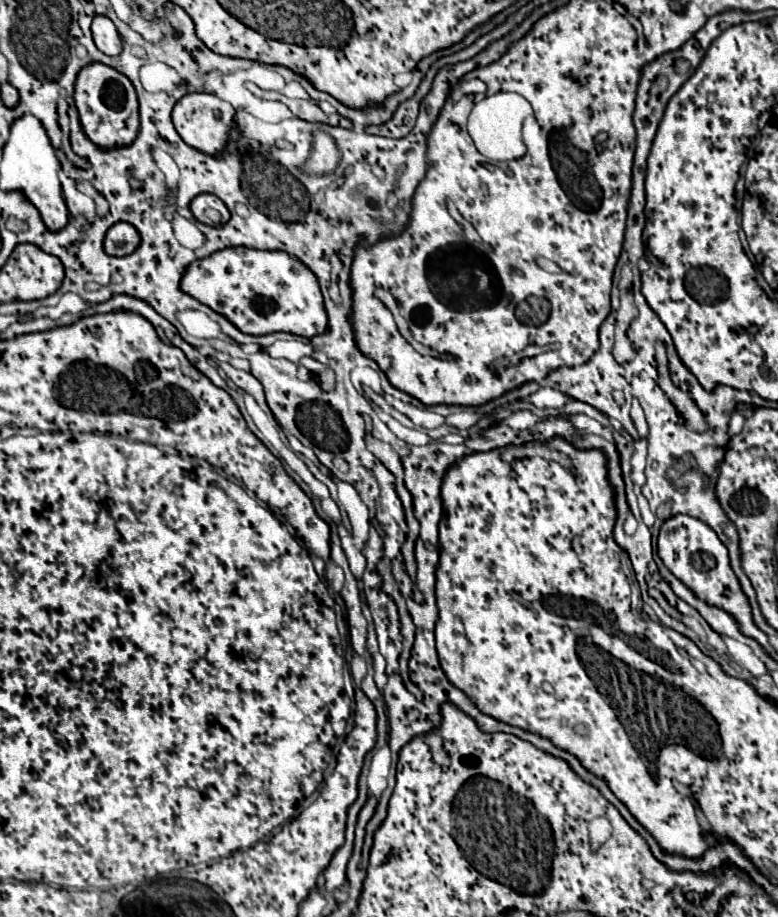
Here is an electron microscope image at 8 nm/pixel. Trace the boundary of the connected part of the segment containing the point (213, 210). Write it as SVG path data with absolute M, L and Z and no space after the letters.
M210 193L198 195L190 203L190 211L194 213L194 217L200 223L206 223L210 227L220 227L220 225L228 223L228 219L230 219L228 207L216 195L210 195Z

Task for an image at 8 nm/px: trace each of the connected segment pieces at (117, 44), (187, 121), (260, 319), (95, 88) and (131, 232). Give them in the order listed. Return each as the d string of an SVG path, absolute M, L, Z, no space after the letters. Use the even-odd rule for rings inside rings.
M94 17L92 21L92 37L96 47L106 55L118 55L122 51L122 39L116 25L108 17Z
M188 93L188 95L184 95L172 111L172 121L174 121L178 135L184 139L184 143L188 143L190 147L194 147L206 155L224 153L224 149L230 141L230 135L238 133L236 109L212 93Z
M248 247L216 251L206 259L190 263L182 277L182 291L226 315L242 333L250 335L286 331L310 339L324 333L328 327L318 277L300 259L286 251L262 251Z
M90 63L80 69L74 89L84 133L100 147L130 145L138 133L138 97L130 79L104 63Z
M124 221L112 225L104 239L104 251L114 257L124 257L134 253L138 245L140 245L140 233L136 231L134 225Z

